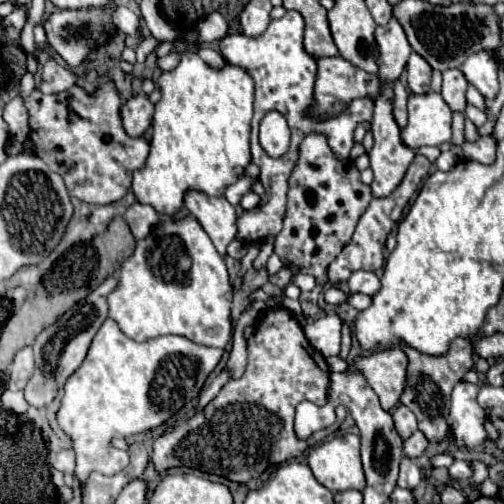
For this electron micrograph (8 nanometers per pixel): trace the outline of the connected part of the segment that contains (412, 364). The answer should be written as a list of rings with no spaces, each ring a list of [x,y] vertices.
[[[457,338],[445,356],[427,356],[405,344],[401,344],[401,348],[409,358],[407,388],[401,396],[401,404],[405,404],[417,416],[419,430],[425,434],[429,444],[437,446],[443,440],[451,438],[451,428],[447,426],[447,414],[449,414],[449,406],[451,406],[449,396],[451,396],[451,390],[455,388],[455,384],[459,384],[463,380],[463,374],[473,368],[471,340]]]

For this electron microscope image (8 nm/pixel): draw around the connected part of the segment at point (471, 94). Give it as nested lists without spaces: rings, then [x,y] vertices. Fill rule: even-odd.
[[[473,86],[467,88],[467,102],[469,102],[471,106],[483,110],[483,112],[487,110],[487,108],[485,108],[485,98],[483,98],[483,96],[477,92],[477,88],[473,88]]]

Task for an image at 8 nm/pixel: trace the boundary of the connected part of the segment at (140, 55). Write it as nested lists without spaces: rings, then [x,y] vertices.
[[[153,36],[143,38],[143,40],[139,42],[139,48],[137,48],[137,62],[139,64],[143,64],[145,62],[145,58],[147,58],[147,54],[149,54],[149,52],[153,52],[157,44],[159,44],[159,42],[157,42]]]

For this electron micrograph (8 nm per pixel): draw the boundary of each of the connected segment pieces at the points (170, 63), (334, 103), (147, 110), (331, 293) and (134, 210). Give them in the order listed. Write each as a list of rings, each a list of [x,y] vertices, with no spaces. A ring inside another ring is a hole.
[[[170,53],[166,57],[158,58],[156,65],[161,71],[170,71],[178,65],[179,59],[179,53]]]
[[[319,58],[317,60],[317,78],[315,78],[315,104],[307,108],[307,114],[315,120],[327,120],[343,114],[355,98],[375,98],[377,96],[377,76],[367,74],[361,68],[351,66],[345,58]]]
[[[145,94],[133,96],[123,108],[121,108],[121,120],[123,128],[129,136],[143,136],[145,130],[151,126],[153,118],[153,104]]]
[[[331,286],[327,292],[325,292],[325,302],[327,304],[343,304],[343,302],[347,302],[347,294],[343,294],[337,286]]]
[[[139,202],[129,206],[123,218],[129,224],[131,234],[137,240],[147,238],[147,234],[151,234],[151,226],[157,226],[157,222],[159,222],[159,214],[155,212],[155,208],[147,206],[147,204],[139,204]]]

